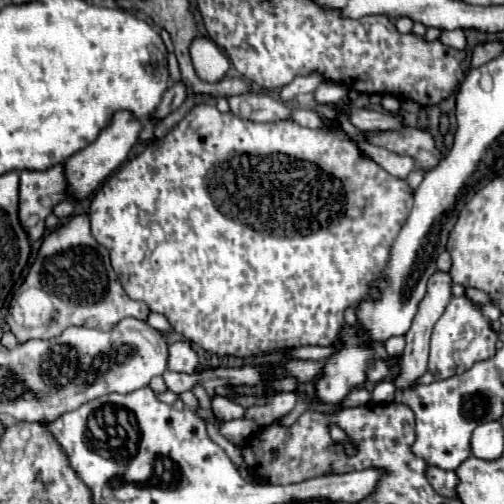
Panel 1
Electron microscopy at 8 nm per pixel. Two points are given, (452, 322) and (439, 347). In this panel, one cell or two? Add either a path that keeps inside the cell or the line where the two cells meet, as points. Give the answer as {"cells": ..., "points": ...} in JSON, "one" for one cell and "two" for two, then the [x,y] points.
{"cells":"one","points":[[443,337]]}

